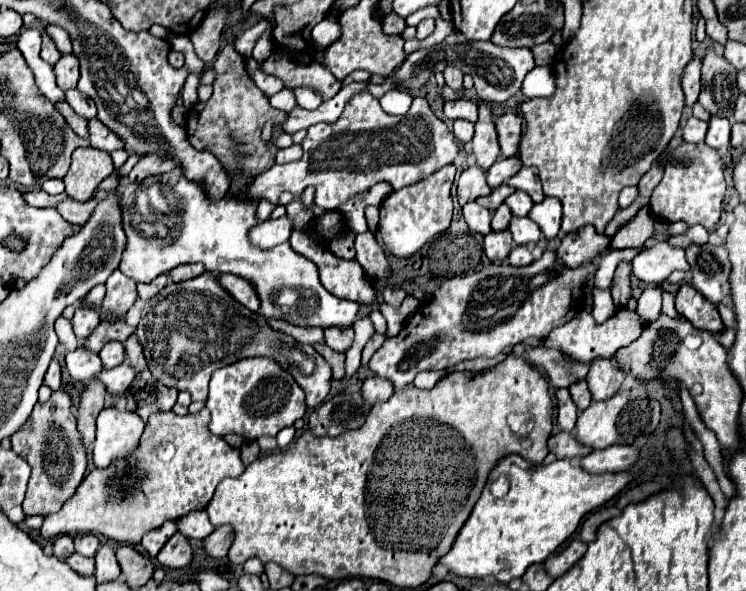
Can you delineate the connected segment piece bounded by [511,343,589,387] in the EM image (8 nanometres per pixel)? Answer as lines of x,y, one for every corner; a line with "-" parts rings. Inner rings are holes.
517,343
511,351
513,357
521,357
531,365
543,367
547,373
551,385
555,387
569,387
575,381
581,381
587,377
587,367
589,363
575,363
567,357
563,357
561,351
549,349
549,347
527,347
523,343

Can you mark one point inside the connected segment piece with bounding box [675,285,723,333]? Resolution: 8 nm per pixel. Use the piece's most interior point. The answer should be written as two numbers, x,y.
704,315

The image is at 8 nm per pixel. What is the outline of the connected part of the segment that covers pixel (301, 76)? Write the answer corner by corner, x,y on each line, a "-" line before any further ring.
271,55
269,59
259,63
259,69
267,75
275,75
279,77
285,87
309,87
315,93
319,93
323,97
323,101
331,99
339,89
341,89
341,81
337,81
331,71
327,71
321,63
311,61
309,65
299,65
293,63
289,59
277,59
279,55

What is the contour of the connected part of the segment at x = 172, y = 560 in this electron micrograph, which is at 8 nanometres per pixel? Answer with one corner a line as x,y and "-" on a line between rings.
175,533
157,555
157,561
165,569
183,569
191,563
191,559
193,559
193,549
187,537
183,537
181,533

